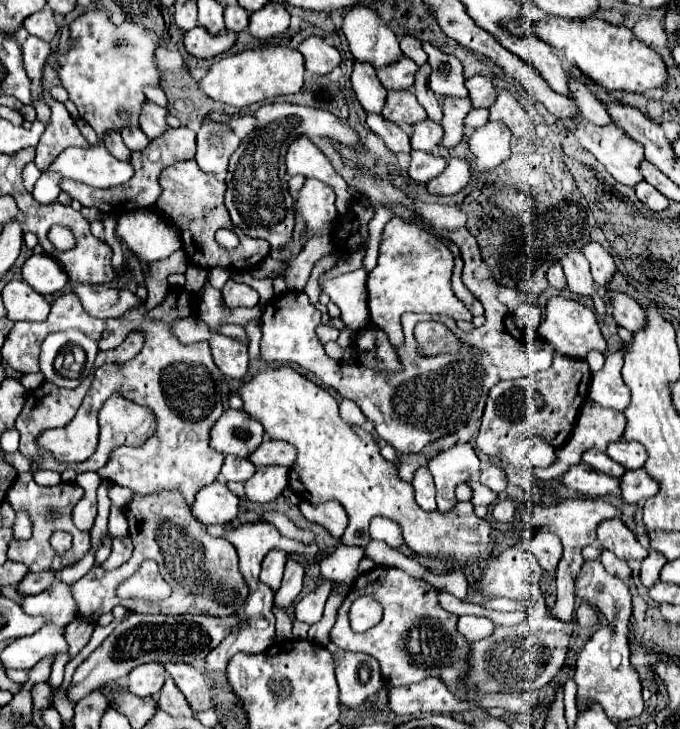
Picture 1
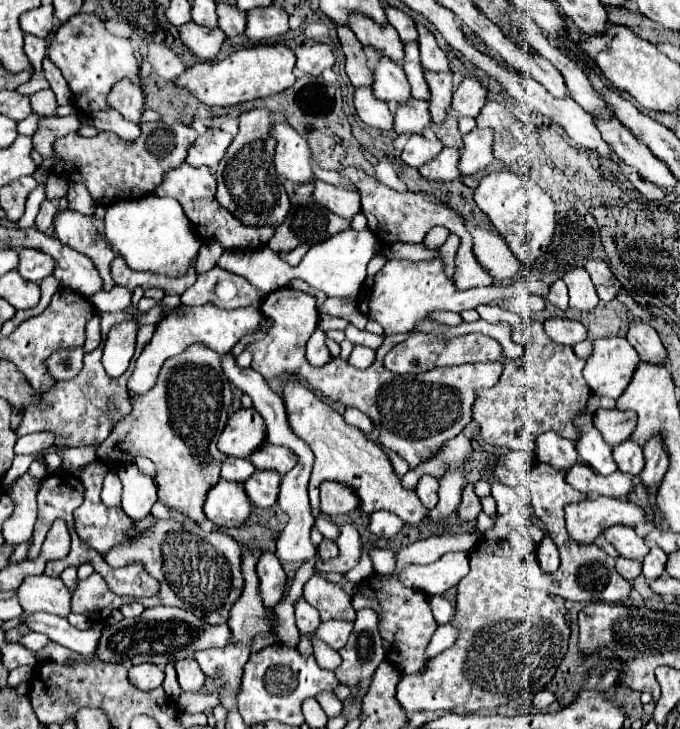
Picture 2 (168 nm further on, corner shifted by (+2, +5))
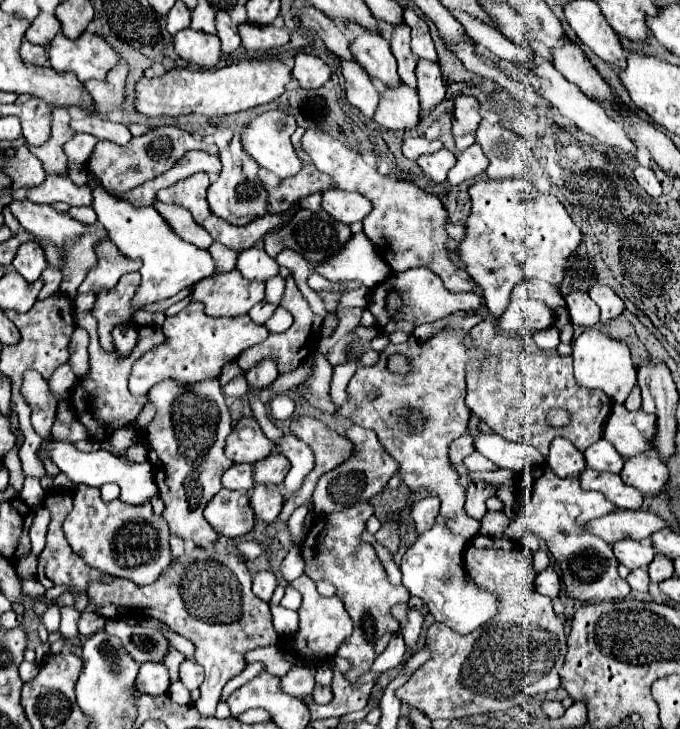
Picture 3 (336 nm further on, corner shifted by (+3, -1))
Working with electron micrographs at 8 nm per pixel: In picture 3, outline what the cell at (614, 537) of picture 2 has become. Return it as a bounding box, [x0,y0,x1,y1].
[614,540,654,570]

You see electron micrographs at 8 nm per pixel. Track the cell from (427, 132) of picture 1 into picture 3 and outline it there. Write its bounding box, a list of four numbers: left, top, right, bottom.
[374,84,420,130]

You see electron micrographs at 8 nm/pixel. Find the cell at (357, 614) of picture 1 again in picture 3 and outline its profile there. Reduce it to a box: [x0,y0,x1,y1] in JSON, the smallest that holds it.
[300,502,410,682]

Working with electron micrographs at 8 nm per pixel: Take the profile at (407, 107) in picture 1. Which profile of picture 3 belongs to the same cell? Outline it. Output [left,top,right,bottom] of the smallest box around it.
[344,22,400,84]

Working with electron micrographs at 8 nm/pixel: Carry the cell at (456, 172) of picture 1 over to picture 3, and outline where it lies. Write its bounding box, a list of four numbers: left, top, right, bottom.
[416,148,456,182]

